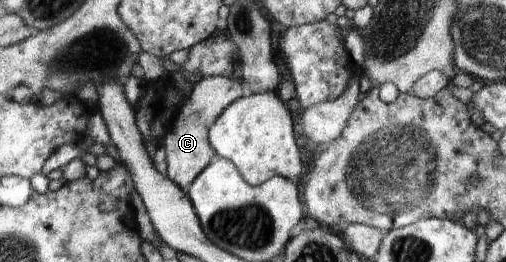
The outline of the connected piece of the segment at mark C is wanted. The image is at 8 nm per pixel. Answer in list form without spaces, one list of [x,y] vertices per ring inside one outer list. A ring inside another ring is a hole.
[[[240,76],[232,79],[222,77],[204,77],[196,81],[188,98],[178,110],[174,123],[170,124],[161,144],[165,150],[167,162],[166,176],[175,182],[185,193],[192,181],[210,164],[216,156],[216,151],[209,141],[209,128],[216,119],[237,98],[242,97],[242,79]]]

